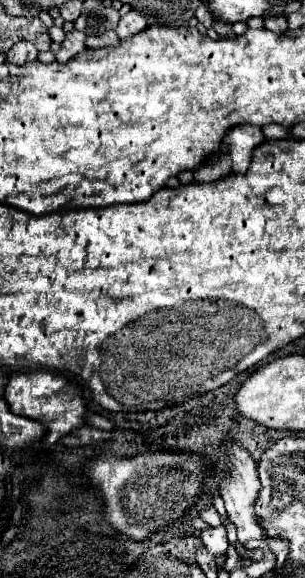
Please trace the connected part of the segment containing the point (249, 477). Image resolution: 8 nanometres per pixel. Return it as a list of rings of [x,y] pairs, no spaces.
[[[228,443],[228,455],[230,455],[230,467],[226,467],[228,471],[228,479],[220,483],[220,495],[226,503],[226,511],[230,521],[236,525],[238,529],[238,541],[244,545],[246,541],[258,539],[258,541],[266,541],[268,535],[264,531],[264,527],[258,521],[258,513],[256,513],[256,501],[258,501],[258,493],[260,493],[260,481],[258,481],[258,473],[256,473],[256,463],[252,461],[252,457],[240,449],[238,445]]]

